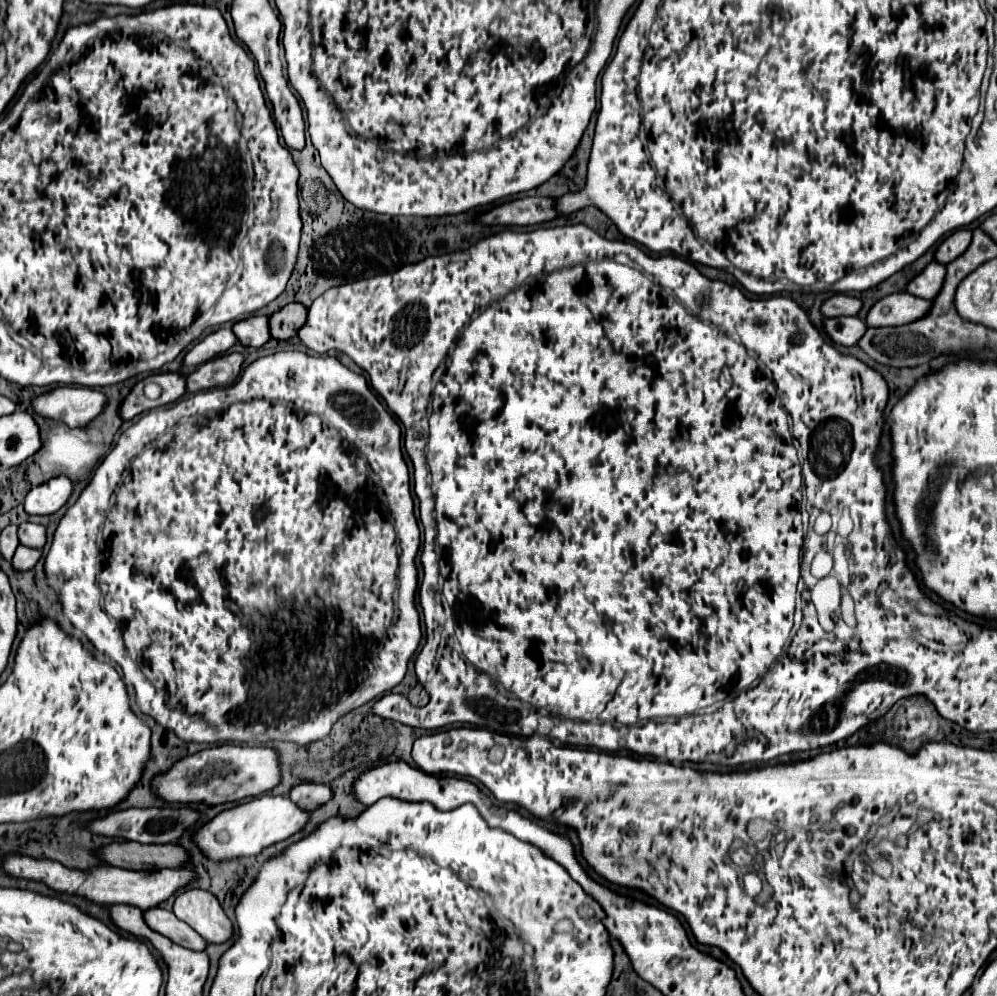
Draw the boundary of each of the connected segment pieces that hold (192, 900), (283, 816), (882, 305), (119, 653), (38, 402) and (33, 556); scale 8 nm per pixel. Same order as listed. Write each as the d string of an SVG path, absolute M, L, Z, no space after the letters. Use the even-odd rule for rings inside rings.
M190 888L178 894L174 914L212 944L224 944L234 934L232 920L226 916L216 896L206 890Z
M260 796L236 808L220 812L212 822L202 826L194 842L204 850L206 856L212 860L226 860L226 858L240 858L240 856L256 856L264 848L282 842L296 832L300 832L310 818L310 812L298 808L290 798L284 796Z
M908 292L890 294L872 306L872 310L868 312L866 324L868 326L902 326L908 322L916 322L924 318L924 314L928 314L928 306L932 306L930 300L916 298Z
M276 352L276 354L270 354L270 356L262 356L258 358L256 362L252 362L244 374L232 384L232 386L226 386L226 388L214 388L214 390L206 390L206 392L198 392L198 394L192 394L192 396L184 397L180 399L180 402L172 404L172 406L166 406L166 408L156 408L156 410L150 410L146 414L142 414L142 418L132 424L130 428L126 428L114 450L102 460L102 464L96 468L90 484L84 488L84 492L80 494L78 502L68 508L66 516L60 520L58 528L56 528L56 534L54 534L54 542L50 546L50 552L46 556L46 580L48 584L54 588L54 592L60 596L62 600L62 608L64 608L64 614L70 618L70 622L74 624L74 628L82 630L86 634L86 638L94 644L96 650L100 650L102 654L106 654L108 658L112 658L124 672L124 678L134 686L136 690L136 704L140 706L140 710L148 716L152 716L158 724L162 724L164 728L168 730L174 730L178 738L186 740L186 742L206 742L206 744L224 744L224 742L272 742L272 740L288 740L288 742L296 742L296 744L308 744L308 742L314 742L318 738L324 738L328 736L328 732L332 730L332 724L344 716L346 712L350 712L352 708L358 708L362 706L364 702L370 702L378 696L382 696L384 692L392 690L406 674L406 668L408 668L408 662L412 658L412 654L416 652L418 644L420 644L420 638L422 638L422 630L420 630L420 616L416 612L416 606L414 606L414 594L416 594L416 586L418 586L418 580L416 580L416 554L418 554L418 548L420 548L420 528L417 518L414 518L414 502L412 502L412 494L410 494L410 476L408 476L408 466L402 458L402 450L400 450L400 426L396 424L396 420L390 416L390 412L380 404L380 400L372 394L372 390L368 388L364 376L360 374L354 374L350 372L346 366L342 366L338 362L338 358L334 356L308 356L304 352ZM100 552L106 560L104 564L104 570L100 572ZM400 586L400 632L388 632L388 628L392 626L392 620L394 620L394 602L392 602L392 594L394 590ZM250 588L258 588L256 594L248 594ZM244 608L252 608L248 616L248 624L252 620L252 630L248 628L246 624L246 616L240 614L238 610L244 612ZM256 608L266 608L266 616L258 616L258 610Z
M62 386L34 398L36 414L66 422L70 428L86 428L98 414L104 412L108 400L102 392L80 386Z
M20 546L12 558L12 564L16 570L30 570L36 566L36 562L40 560L42 550L36 548L28 548L28 546Z

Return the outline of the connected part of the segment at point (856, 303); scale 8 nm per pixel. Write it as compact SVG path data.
M834 294L830 300L824 302L822 314L826 318L836 318L836 316L856 316L862 310L862 300L846 294Z

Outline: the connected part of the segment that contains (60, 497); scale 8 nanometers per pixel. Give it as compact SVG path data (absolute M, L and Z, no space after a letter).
M56 476L44 486L32 488L26 496L24 508L28 514L54 514L68 502L72 490L74 490L74 484L70 478Z

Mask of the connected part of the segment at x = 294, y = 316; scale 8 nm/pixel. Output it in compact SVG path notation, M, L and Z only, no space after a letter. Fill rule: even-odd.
M288 304L282 310L274 312L270 316L272 336L278 340L288 340L288 338L296 336L300 326L304 326L304 322L306 322L306 312L308 310L300 304Z

